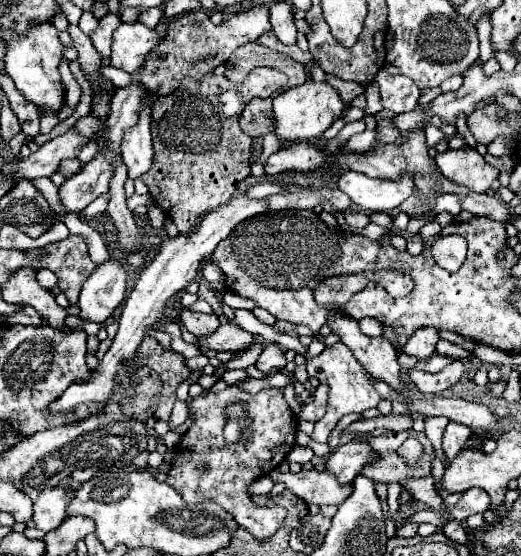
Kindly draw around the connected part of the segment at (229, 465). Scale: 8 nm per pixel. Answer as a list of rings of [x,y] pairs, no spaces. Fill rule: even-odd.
[[[229,386],[217,394],[201,394],[191,402],[191,412],[195,416],[193,426],[183,434],[177,444],[177,456],[171,464],[166,482],[179,490],[187,504],[215,502],[227,510],[239,526],[243,526],[255,540],[267,540],[285,520],[285,508],[269,506],[261,508],[249,500],[247,486],[277,468],[289,450],[295,446],[297,436],[297,418],[287,406],[283,392],[277,388],[267,388],[257,394],[244,392],[239,386]],[[245,402],[247,415],[251,418],[249,440],[245,444],[227,446],[223,440],[225,426],[225,404]]]

